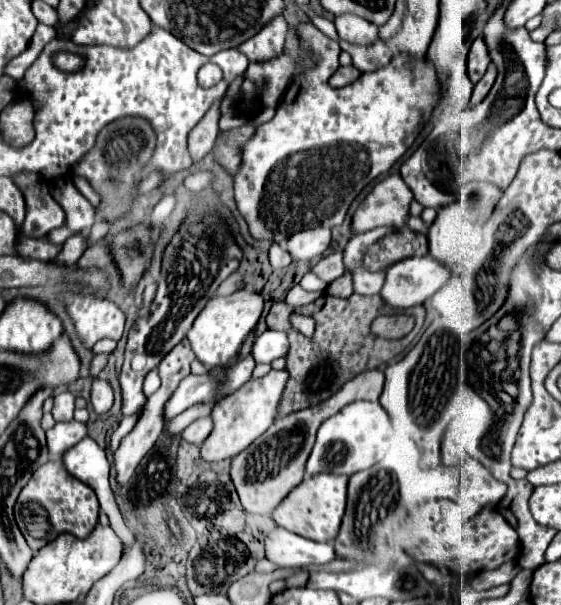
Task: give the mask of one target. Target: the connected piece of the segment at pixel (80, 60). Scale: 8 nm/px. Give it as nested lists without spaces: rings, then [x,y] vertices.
[[[61,50],[53,56],[53,64],[55,68],[59,68],[61,72],[79,72],[85,68],[85,58],[67,50]]]

